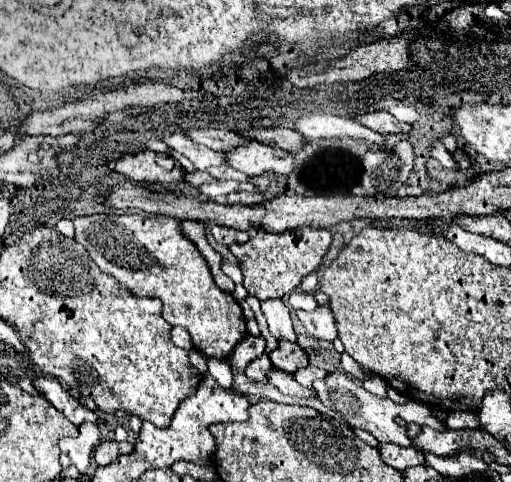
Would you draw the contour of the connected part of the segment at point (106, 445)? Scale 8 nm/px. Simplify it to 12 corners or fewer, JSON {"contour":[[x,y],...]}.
{"contour":[[104,441],[94,451],[98,465],[108,465],[116,457],[132,451],[124,443]]}

